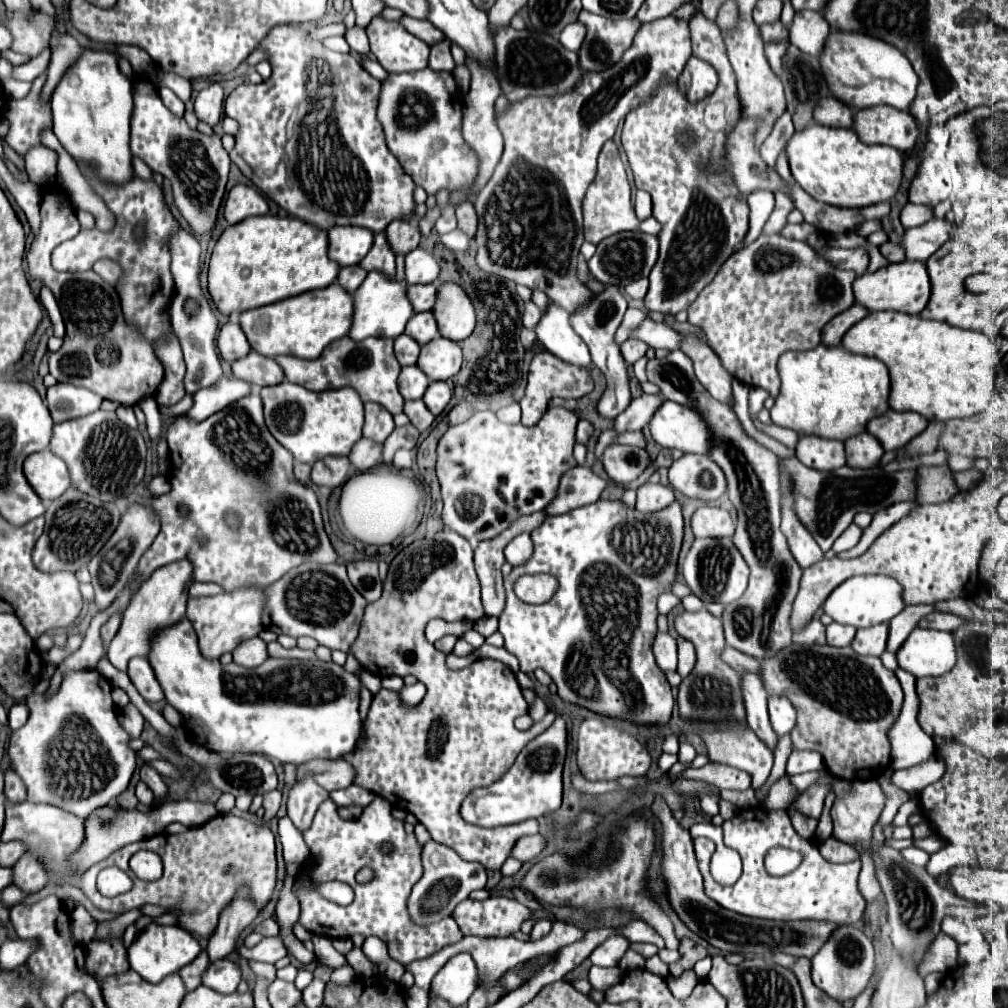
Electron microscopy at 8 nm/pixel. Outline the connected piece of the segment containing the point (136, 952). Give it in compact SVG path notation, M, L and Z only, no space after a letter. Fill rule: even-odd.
M150 923L134 939L134 943L128 947L128 963L130 963L130 969L134 969L144 981L158 983L164 977L168 977L172 973L178 973L190 961L194 961L200 955L200 951L202 951L202 947L200 947L198 939L192 933L188 933L186 929L182 929L178 925L156 925L156 923Z

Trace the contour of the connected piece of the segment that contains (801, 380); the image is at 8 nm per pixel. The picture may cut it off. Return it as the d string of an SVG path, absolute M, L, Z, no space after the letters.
M820 343L810 351L788 351L778 361L778 373L782 379L782 387L770 415L774 425L794 429L798 435L804 433L804 435L818 435L826 439L846 441L846 437L852 437L854 433L862 433L872 417L888 409L888 395L890 395L888 367L874 357L850 353L842 345L828 347Z

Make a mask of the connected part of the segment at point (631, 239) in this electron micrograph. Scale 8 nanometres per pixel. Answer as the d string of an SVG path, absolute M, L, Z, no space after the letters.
M626 231L614 237L608 237L606 241L600 241L594 257L588 261L588 267L590 267L590 273L600 283L626 287L636 279L648 277L656 259L658 259L658 239L654 235L646 235L642 231Z

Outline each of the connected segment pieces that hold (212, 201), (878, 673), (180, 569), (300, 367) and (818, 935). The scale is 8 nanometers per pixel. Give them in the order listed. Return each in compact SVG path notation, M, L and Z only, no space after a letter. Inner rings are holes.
M142 75L132 77L134 113L132 113L132 155L140 157L152 171L162 173L172 183L174 205L180 215L188 221L194 235L214 231L216 215L226 191L230 157L220 143L220 135L204 135L192 131L184 117L176 117L160 99L156 87Z
M792 643L776 655L760 661L760 675L768 695L784 695L798 711L798 725L792 737L794 751L816 751L824 757L824 765L836 779L864 781L876 779L890 769L888 729L896 721L902 707L902 689L892 671L878 657L860 655L852 647L832 645L798 645Z
M178 561L174 565L164 565L162 569L158 569L158 573L152 573L150 581L146 581L146 585L138 589L138 593L130 599L128 609L122 613L120 631L108 645L106 657L116 669L128 671L128 661L134 655L130 639L136 639L136 657L148 657L154 637L162 629L168 629L186 617L186 601L188 601L186 589L190 587L190 581L192 581L190 565L186 565L186 561Z
M342 337L334 343L330 343L324 351L322 357L318 359L300 359L300 357L292 357L292 355L280 355L276 357L278 365L284 369L284 375L288 381L302 385L310 391L324 391L324 389L340 389L340 387L354 387L360 395L360 399L366 401L374 401L384 405L392 415L402 411L404 405L404 397L398 393L398 373L400 373L400 363L394 355L394 339L388 337L368 337L360 343L356 343L350 337Z
M656 799L652 805L652 813L662 823L662 875L666 881L666 891L672 909L680 917L680 921L698 937L708 941L712 947L726 953L776 953L784 951L796 957L812 959L820 947L832 937L838 929L836 923L830 921L766 921L766 919L750 919L746 915L728 911L720 907L716 901L706 897L702 875L698 871L698 861L694 855L694 843L690 833L672 817L670 809L662 799Z

